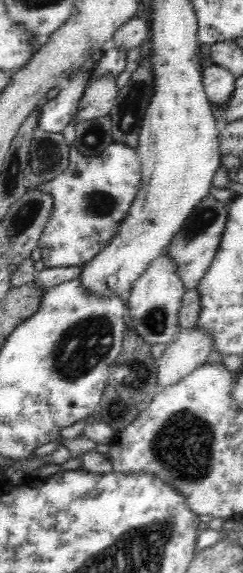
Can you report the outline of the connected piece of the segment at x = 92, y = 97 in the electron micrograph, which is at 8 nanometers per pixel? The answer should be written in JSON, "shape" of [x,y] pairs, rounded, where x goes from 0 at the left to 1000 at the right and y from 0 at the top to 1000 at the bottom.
{"shape":[[[440,129],[362,145],[313,192],[317,213],[420,206],[449,199],[490,159],[477,138],[469,131]]]}

